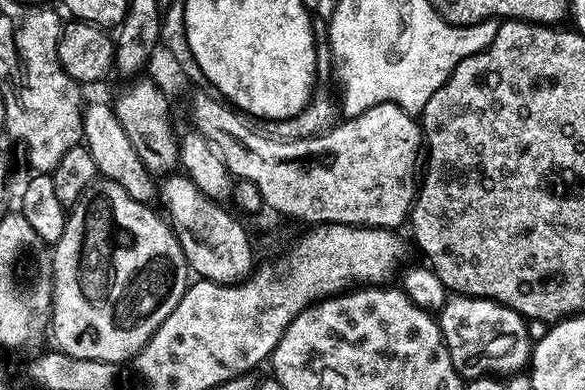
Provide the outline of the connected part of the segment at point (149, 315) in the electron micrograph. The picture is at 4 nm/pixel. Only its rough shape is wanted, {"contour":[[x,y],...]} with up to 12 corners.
{"contour":[[94,179],[53,252],[51,339],[124,364],[191,282],[148,203]]}

